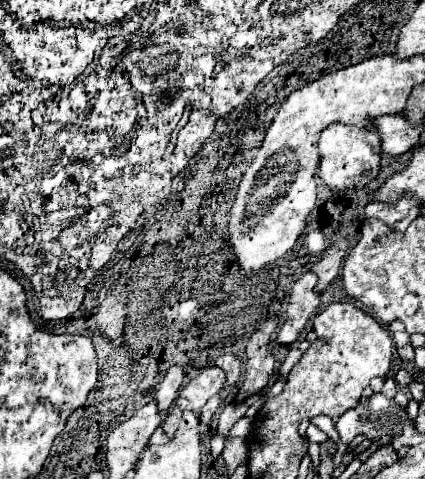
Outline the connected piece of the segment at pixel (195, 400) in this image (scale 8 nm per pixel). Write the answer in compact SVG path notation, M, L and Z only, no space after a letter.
M213 366L201 370L199 376L189 380L189 384L181 388L179 398L175 400L175 408L179 412L185 410L199 412L205 406L205 402L223 388L223 380L225 380L225 372L221 372L221 368Z

